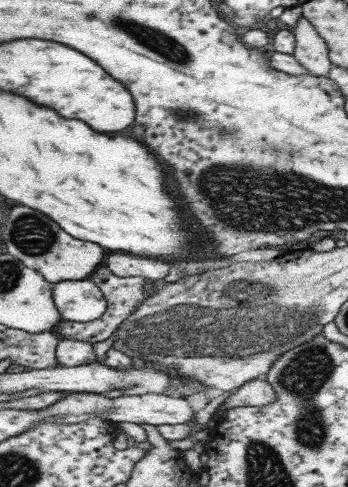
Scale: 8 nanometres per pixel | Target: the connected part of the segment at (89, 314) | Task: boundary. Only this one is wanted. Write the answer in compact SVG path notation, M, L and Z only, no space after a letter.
M88 279L50 283L50 289L52 301L63 320L89 322L104 313L106 300Z

